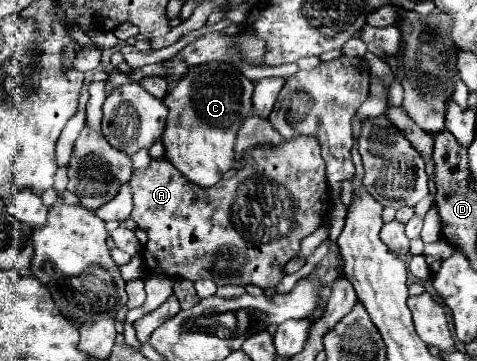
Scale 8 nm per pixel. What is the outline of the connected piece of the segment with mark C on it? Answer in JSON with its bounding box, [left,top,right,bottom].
[163,65,253,187]

